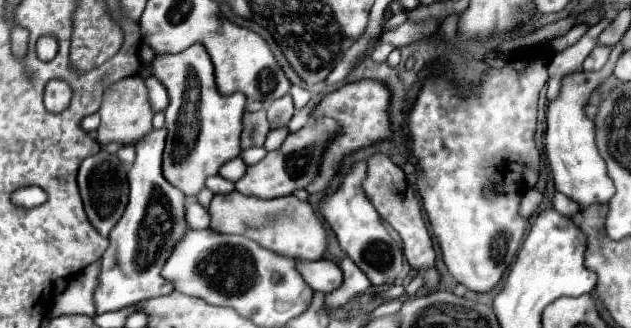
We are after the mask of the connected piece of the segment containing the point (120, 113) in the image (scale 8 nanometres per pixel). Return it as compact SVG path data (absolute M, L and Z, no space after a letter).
M131 76L109 86L103 94L103 106L99 114L101 114L101 126L97 130L97 140L101 144L107 142L121 142L125 146L137 144L143 138L143 134L151 130L153 120L153 112L147 98L147 86L143 84L143 80L139 76Z

